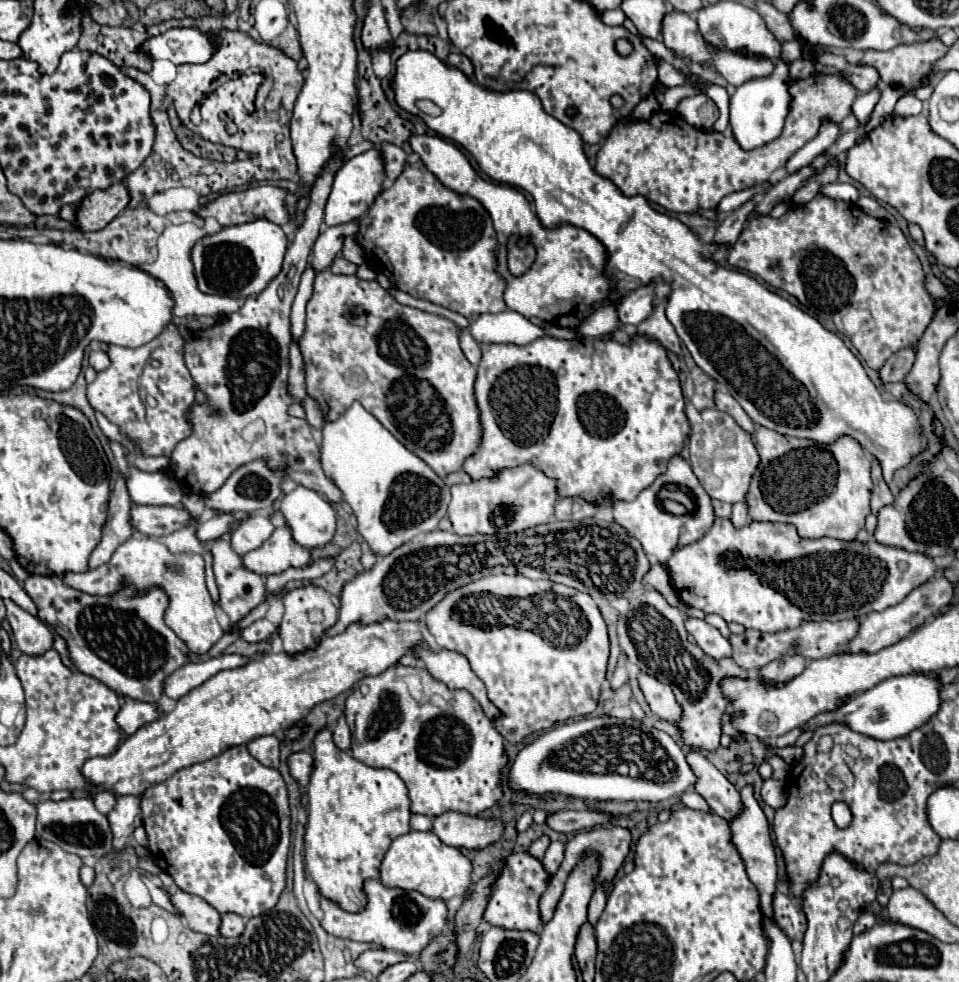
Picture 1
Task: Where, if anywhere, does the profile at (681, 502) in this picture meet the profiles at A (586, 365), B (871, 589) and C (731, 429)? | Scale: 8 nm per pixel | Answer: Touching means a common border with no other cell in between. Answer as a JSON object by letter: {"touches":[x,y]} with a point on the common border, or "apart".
{"A":{"touches":[651,483]},"B":{"touches":[692,542]},"C":{"touches":[699,481]}}

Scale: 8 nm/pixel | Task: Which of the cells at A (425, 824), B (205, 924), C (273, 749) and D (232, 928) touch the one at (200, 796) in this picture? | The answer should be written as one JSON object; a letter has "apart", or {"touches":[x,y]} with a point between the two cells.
{"A":"apart","B":{"touches":[200,897]},"C":{"touches":[259,760]},"D":{"touches":[235,914]}}

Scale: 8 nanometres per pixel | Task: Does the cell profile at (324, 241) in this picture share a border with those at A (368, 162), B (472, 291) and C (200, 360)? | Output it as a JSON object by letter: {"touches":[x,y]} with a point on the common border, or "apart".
{"A":{"touches":[341,223]},"B":{"touches":[358,227]},"C":{"touches":[312,245]}}

